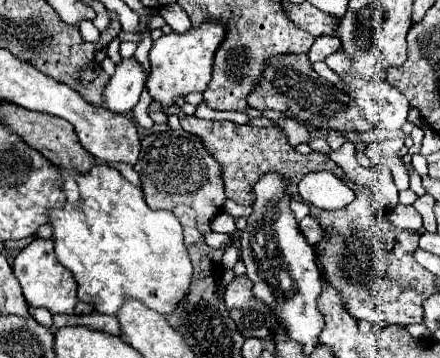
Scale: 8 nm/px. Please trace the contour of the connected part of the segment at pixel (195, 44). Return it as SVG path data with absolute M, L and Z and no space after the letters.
M202 22L196 28L190 28L188 32L170 32L158 38L152 44L150 50L150 64L152 74L148 80L148 90L154 100L162 102L164 106L170 106L180 94L190 92L204 92L210 78L212 78L212 64L216 48L220 48L222 40L226 36L222 22Z

